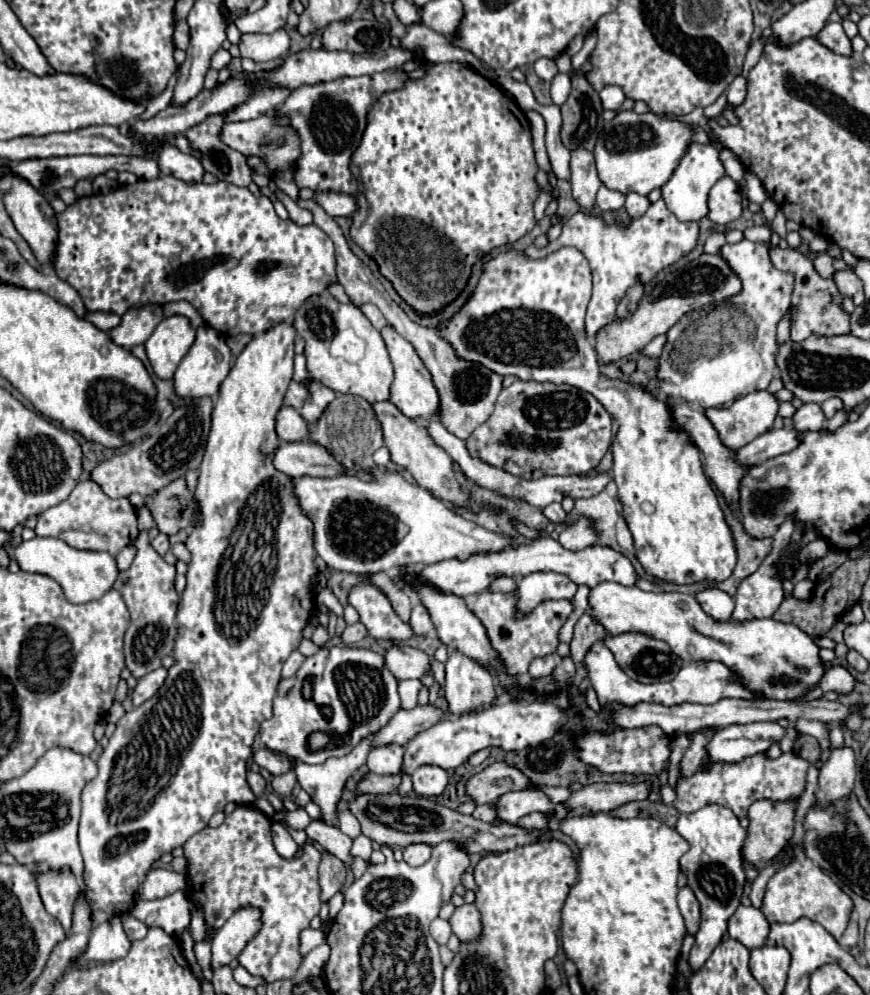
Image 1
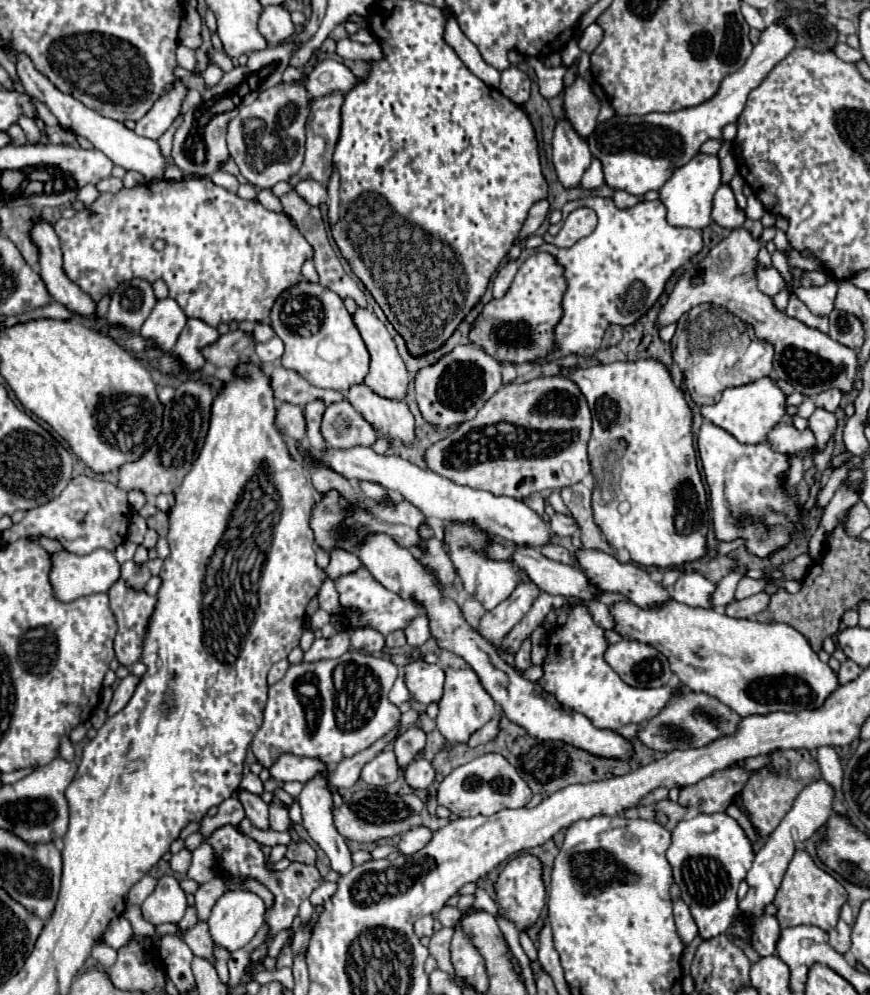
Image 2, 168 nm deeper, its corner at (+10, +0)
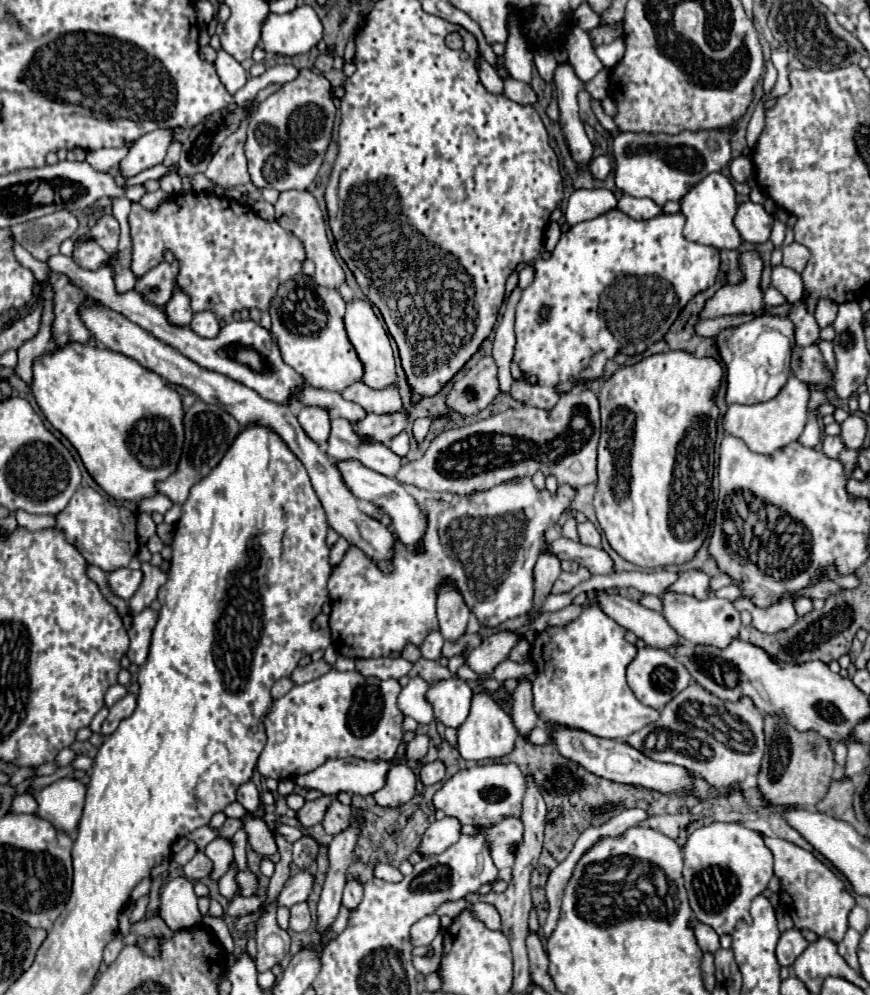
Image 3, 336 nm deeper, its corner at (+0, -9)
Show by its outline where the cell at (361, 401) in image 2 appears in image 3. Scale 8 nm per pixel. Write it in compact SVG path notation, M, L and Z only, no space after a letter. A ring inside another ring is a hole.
M362 380L342 390L342 398L360 404L366 412L372 412L372 414L388 414L388 412L398 412L402 408L402 398L396 386L374 390L374 388L368 388Z

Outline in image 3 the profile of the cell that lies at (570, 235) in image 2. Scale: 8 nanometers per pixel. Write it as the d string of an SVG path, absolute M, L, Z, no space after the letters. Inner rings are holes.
M550 221L544 234L544 247L548 252L552 252L560 239L562 232L557 222Z

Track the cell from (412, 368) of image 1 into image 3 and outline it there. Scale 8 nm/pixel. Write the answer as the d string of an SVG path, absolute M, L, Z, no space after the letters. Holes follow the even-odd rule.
M350 300L346 302L346 314L344 314L344 326L350 344L354 346L362 366L364 366L364 376L362 382L370 388L386 388L388 384L396 382L396 360L394 360L394 350L390 344L390 336L378 316L372 310L372 304L366 300Z

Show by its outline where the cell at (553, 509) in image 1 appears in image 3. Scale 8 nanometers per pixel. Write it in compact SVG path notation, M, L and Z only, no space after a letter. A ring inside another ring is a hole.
M592 522L578 524L578 534L580 534L580 542L582 542L582 544L600 548L600 532L596 530L596 526L594 526Z

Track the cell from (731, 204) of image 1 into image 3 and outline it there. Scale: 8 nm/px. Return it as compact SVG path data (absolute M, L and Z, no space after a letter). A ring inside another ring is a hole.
M744 202L738 208L734 224L736 224L742 240L746 240L750 244L764 244L770 238L774 218L770 212L764 210L762 204Z

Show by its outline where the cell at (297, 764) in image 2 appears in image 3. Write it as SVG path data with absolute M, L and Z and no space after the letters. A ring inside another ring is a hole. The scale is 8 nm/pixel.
M342 758L330 760L316 768L310 774L296 778L300 788L314 788L322 794L360 794L368 796L384 788L386 774L392 768L392 762L384 760L362 760L362 758Z

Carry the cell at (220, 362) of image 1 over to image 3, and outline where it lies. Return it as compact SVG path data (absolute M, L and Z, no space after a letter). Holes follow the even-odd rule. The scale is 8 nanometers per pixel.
M202 310L202 312L194 312L190 328L200 336L216 336L216 332L220 330L220 322L214 312Z

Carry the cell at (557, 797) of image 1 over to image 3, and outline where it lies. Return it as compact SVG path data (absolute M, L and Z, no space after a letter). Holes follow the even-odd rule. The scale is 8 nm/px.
M484 764L456 772L434 794L434 808L446 816L458 818L462 824L496 824L504 816L520 816L524 796L524 774L516 764Z

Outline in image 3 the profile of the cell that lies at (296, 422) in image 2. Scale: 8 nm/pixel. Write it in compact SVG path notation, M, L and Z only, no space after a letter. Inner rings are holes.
M306 406L298 414L298 422L304 428L304 432L316 442L322 444L330 436L330 416L324 408L318 406Z

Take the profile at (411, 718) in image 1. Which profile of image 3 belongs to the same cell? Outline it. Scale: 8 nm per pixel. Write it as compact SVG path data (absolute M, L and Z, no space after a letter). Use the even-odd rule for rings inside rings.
M322 796L314 802L306 802L298 812L296 812L296 820L304 826L304 828L312 828L314 824L322 822L324 812L328 808L328 800L332 800L330 796Z

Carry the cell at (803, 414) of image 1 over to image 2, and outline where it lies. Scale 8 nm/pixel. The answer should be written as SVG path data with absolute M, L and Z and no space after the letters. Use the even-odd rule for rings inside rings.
M816 409L812 413L812 417L808 419L808 429L814 433L814 437L818 439L818 451L824 449L826 441L834 435L834 429L836 429L836 417L828 411L822 411L822 409Z

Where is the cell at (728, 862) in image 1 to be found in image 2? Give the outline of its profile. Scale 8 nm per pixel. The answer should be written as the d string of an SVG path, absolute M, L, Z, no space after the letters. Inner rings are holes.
M700 813L696 817L682 819L672 831L672 845L666 857L672 865L674 881L680 887L680 897L690 907L698 925L698 935L702 939L710 939L726 933L738 911L738 885L746 877L754 859L752 845L742 827L726 813Z

